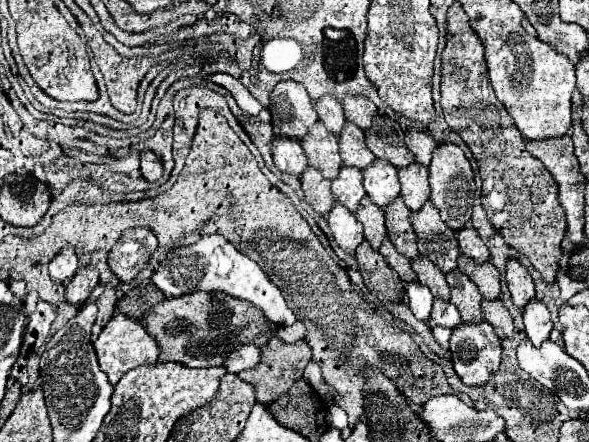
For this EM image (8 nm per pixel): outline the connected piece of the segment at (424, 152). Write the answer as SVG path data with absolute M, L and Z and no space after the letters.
M408 128L406 130L406 146L410 148L410 152L414 154L418 164L428 166L432 152L436 150L436 140L432 136L428 136L426 132L422 132L420 128Z

